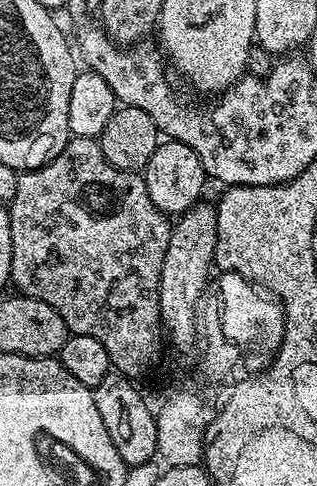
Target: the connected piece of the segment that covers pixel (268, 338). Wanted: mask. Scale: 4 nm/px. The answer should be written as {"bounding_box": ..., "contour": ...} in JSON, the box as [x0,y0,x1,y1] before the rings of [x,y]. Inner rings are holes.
{"bounding_box":[218,271,286,373],"contour":[[[223,271],[218,277],[219,322],[226,340],[235,344],[239,349],[246,349],[247,371],[257,373],[265,369],[273,354],[283,340],[286,330],[286,318],[281,303],[275,299],[262,296],[257,287],[246,281],[234,271]]]}

